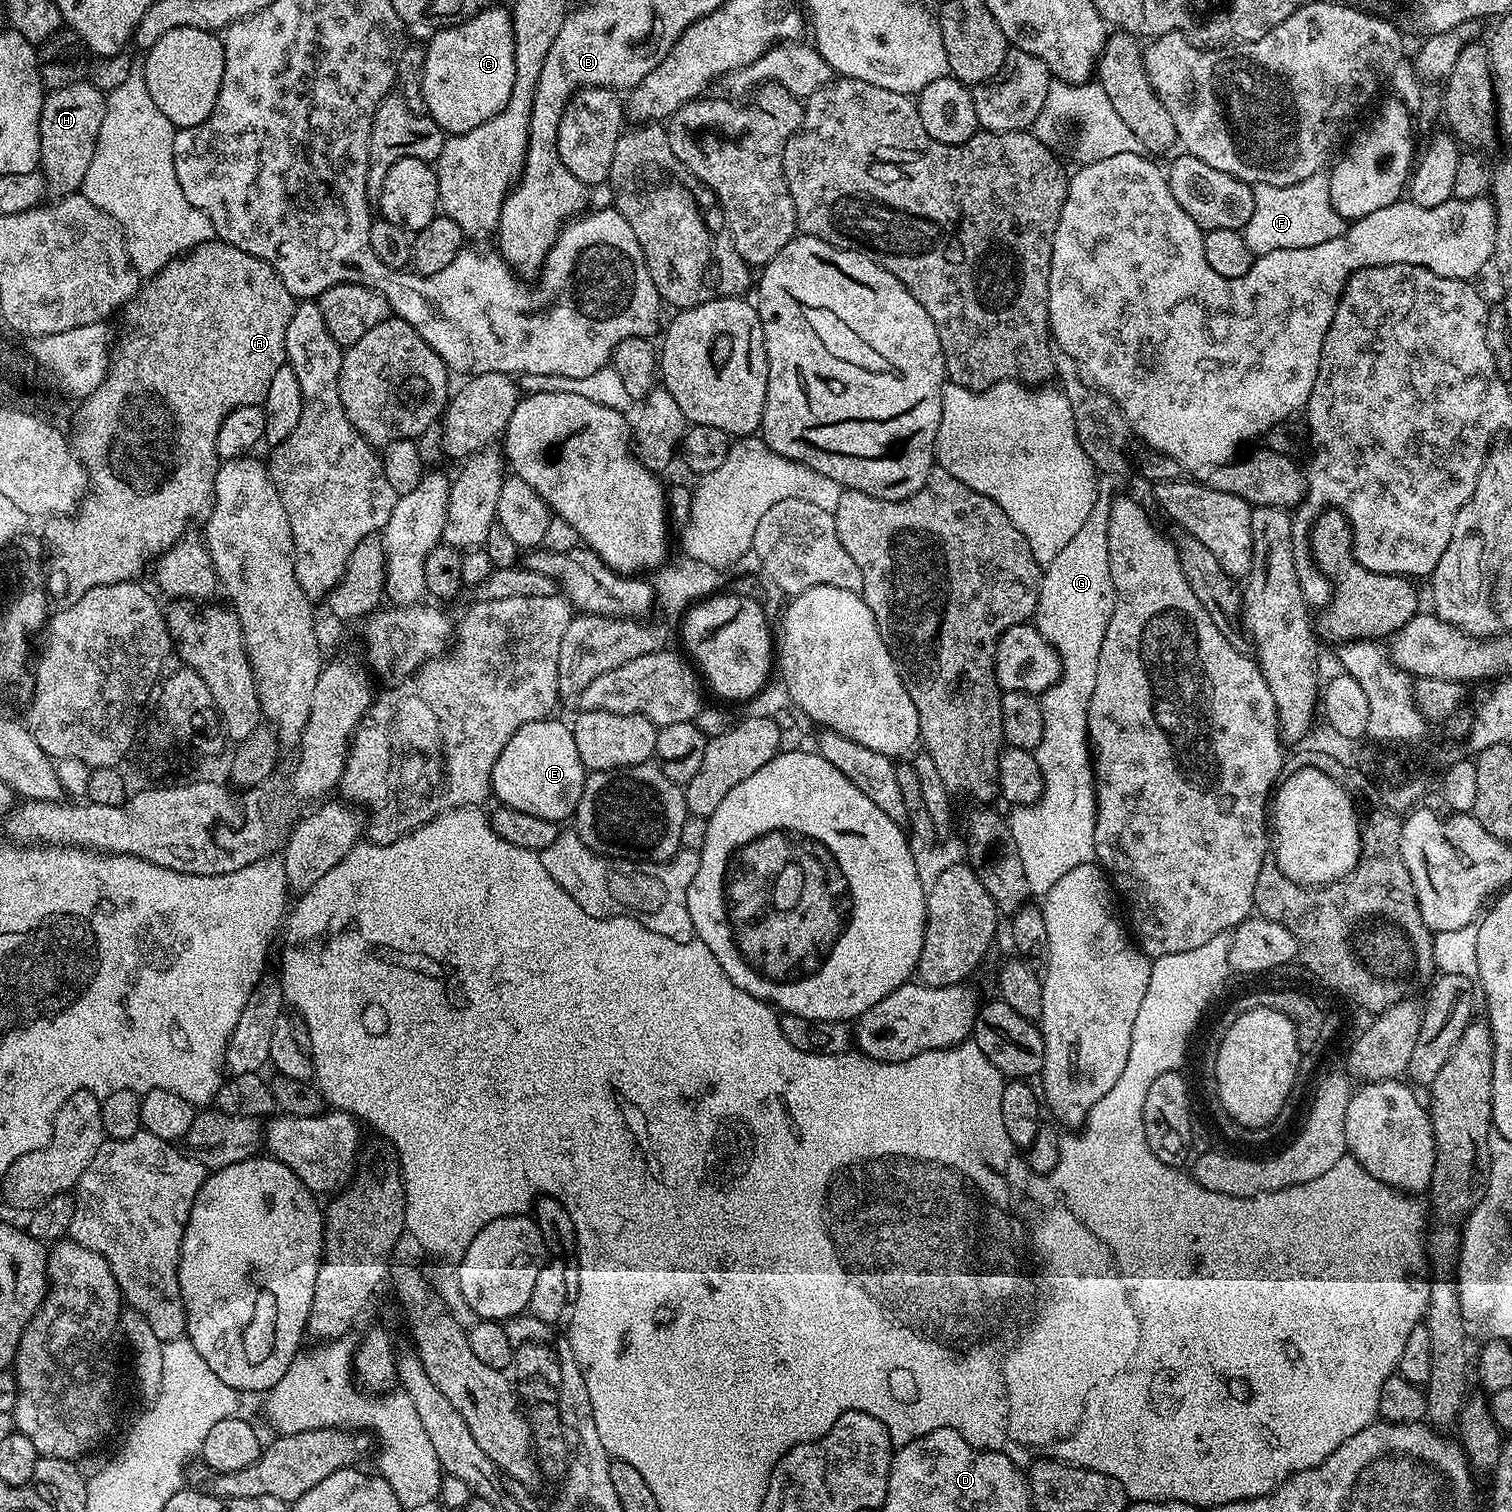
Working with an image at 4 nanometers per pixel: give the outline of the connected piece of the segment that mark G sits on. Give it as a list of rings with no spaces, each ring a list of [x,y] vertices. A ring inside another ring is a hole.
[[[1108,473],[1097,477],[1096,500],[1086,522],[1070,543],[1050,562],[1040,578],[1040,593],[1034,623],[1042,638],[1060,659],[1060,677],[1039,697],[1042,710],[1042,742],[1035,748],[1036,761],[1042,770],[1044,793],[1037,804],[1022,804],[1011,809],[1006,819],[1018,857],[1022,860],[1023,873],[1029,882],[1033,897],[1048,895],[1050,886],[1074,870],[1074,866],[1090,864],[1096,860],[1094,850],[1094,826],[1096,825],[1096,778],[1094,775],[1094,752],[1088,738],[1088,707],[1094,694],[1094,678],[1098,674],[1098,650],[1102,650],[1102,638],[1106,626],[1110,626],[1110,614],[1114,614],[1116,587],[1110,578],[1110,554],[1108,553],[1108,522],[1111,504],[1118,494],[1119,479]]]

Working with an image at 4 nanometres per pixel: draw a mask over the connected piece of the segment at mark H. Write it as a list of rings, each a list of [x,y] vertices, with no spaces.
[[[77,82],[61,88],[53,88],[45,95],[44,105],[40,111],[40,163],[38,168],[44,177],[49,193],[76,194],[83,189],[86,170],[90,170],[90,161],[94,159],[98,130],[102,130],[105,99],[105,93],[99,92],[90,82]]]

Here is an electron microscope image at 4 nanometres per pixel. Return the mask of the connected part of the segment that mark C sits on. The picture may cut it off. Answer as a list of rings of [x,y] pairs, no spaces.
[[[493,6],[469,15],[459,22],[449,23],[433,31],[424,48],[424,69],[420,72],[422,98],[427,115],[445,134],[469,132],[474,126],[482,126],[506,102],[510,102],[510,89],[514,87],[514,30],[512,13],[507,7]]]

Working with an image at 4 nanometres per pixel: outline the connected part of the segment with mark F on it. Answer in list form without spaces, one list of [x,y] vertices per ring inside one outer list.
[[[1317,174],[1285,188],[1258,184],[1253,187],[1252,193],[1256,203],[1254,214],[1242,231],[1256,256],[1270,254],[1270,250],[1318,246],[1318,242],[1330,242],[1330,238],[1338,238],[1338,234],[1342,234],[1346,227],[1344,217],[1332,208],[1327,175]]]

